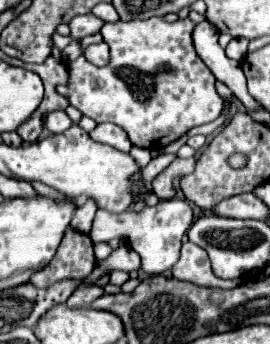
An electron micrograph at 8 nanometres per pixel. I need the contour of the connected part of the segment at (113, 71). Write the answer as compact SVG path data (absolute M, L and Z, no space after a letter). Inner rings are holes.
M162 18L104 24L100 34L104 36L104 42L110 46L108 64L94 66L84 62L84 58L76 60L70 66L68 84L62 86L60 94L68 100L70 106L78 108L84 116L92 118L96 124L112 122L124 128L134 146L150 148L150 150L168 146L170 142L178 140L188 130L192 130L194 126L216 120L222 110L222 100L214 88L216 78L194 50L194 44L192 44L194 26L196 24L190 18L176 20L172 24Z

